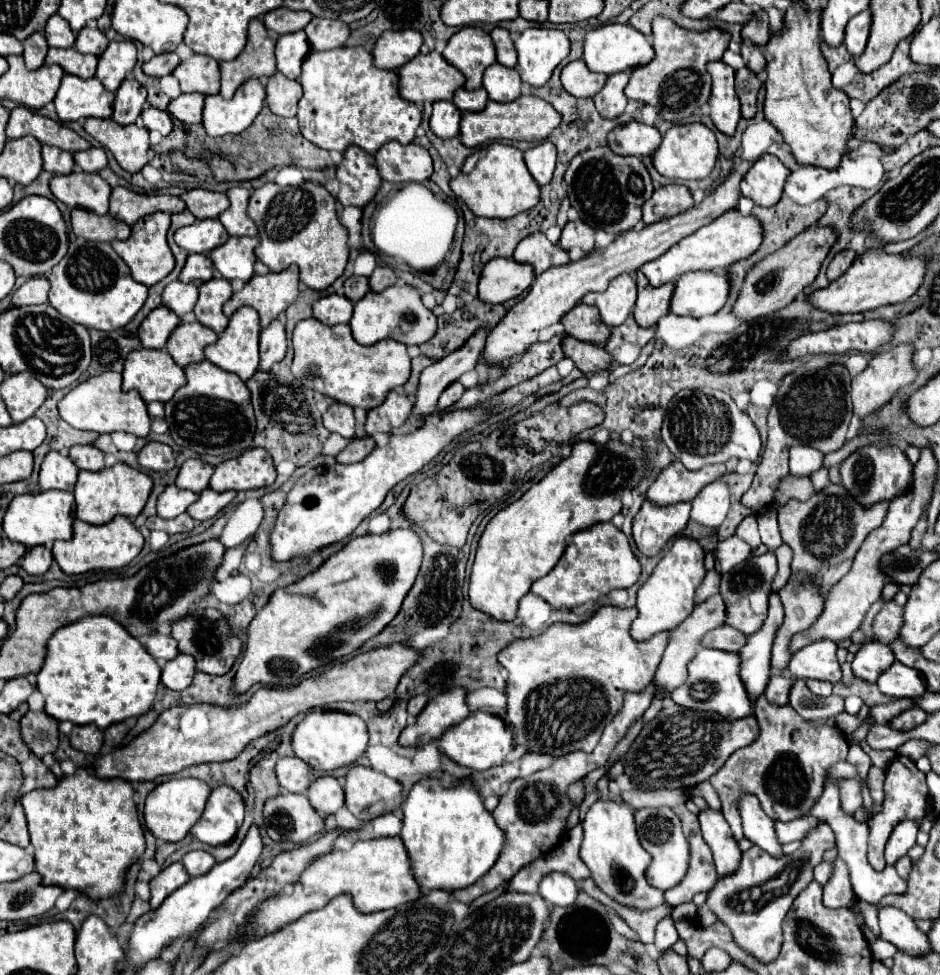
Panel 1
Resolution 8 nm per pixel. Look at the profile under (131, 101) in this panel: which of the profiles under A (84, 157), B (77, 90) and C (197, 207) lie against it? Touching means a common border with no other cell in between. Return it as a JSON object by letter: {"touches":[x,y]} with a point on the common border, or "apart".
{"A":"apart","B":{"touches":[113,104]},"C":"apart"}

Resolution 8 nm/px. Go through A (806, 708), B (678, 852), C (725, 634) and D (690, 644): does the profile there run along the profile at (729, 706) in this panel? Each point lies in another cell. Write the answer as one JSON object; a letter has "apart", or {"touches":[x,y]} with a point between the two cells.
{"A":"apart","B":"apart","C":{"touches":[719,649]},"D":{"touches":[687,672]}}

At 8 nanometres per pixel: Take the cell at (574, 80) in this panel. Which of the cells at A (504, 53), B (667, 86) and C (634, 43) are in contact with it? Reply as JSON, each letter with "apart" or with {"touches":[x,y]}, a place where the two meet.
{"A":"apart","B":"apart","C":{"touches":[591,70]}}

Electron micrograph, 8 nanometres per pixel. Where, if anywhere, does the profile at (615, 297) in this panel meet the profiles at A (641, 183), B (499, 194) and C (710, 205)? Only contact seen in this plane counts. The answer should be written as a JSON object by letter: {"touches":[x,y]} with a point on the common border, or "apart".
{"A":"apart","B":"apart","C":{"touches":[607,284]}}

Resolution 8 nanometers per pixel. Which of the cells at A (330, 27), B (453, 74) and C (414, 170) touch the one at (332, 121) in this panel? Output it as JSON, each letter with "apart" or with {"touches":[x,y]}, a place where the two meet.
{"A":{"touches":[327,49]},"B":{"touches":[399,92]},"C":{"touches":[390,141]}}

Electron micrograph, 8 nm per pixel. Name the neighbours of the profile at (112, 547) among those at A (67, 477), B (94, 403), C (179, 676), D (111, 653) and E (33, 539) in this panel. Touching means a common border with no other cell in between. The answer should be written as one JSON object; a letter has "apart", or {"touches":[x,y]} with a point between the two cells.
{"A":"apart","B":"apart","C":"apart","D":"apart","E":{"touches":[68,539]}}

